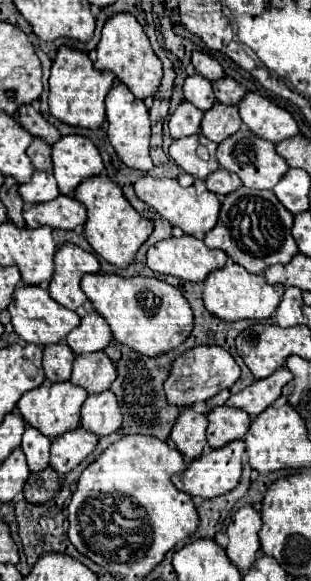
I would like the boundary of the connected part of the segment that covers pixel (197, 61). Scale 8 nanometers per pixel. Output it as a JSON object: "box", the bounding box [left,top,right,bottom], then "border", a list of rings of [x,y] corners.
{"box":[193,53,223,83],"border":[[[193,53],[193,67],[195,67],[195,71],[199,73],[199,75],[203,75],[205,79],[209,79],[211,83],[213,81],[217,81],[219,77],[223,77],[223,69],[221,69],[221,65],[213,59],[213,57],[209,57],[209,55],[205,55],[205,53]]]}

